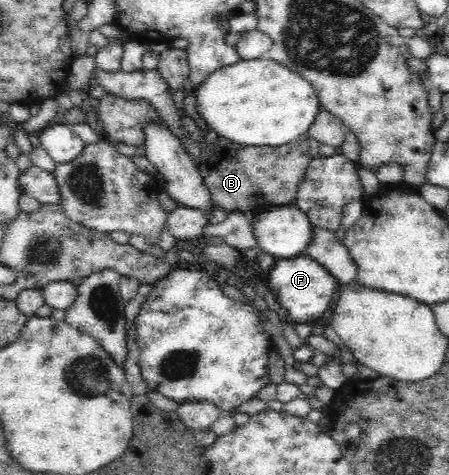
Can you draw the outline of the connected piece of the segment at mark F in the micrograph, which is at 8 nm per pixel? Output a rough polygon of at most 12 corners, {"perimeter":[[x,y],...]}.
{"perimeter":[[307,254],[268,278],[294,324],[322,318],[340,286]]}

